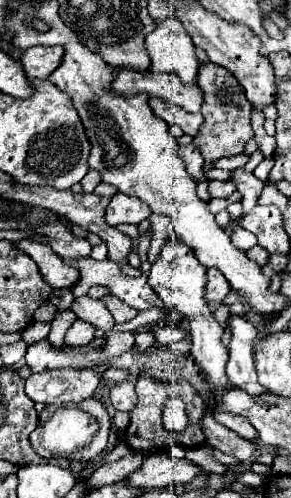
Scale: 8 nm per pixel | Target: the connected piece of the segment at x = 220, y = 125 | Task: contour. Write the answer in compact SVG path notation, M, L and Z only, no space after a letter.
M211 61L199 65L197 85L203 91L203 107L201 115L205 117L205 123L199 129L199 135L195 137L195 145L201 149L201 155L205 161L215 161L221 157L233 157L243 151L245 143L251 139L251 103L245 99L243 87L235 79L233 73L223 69L221 65L215 65Z

